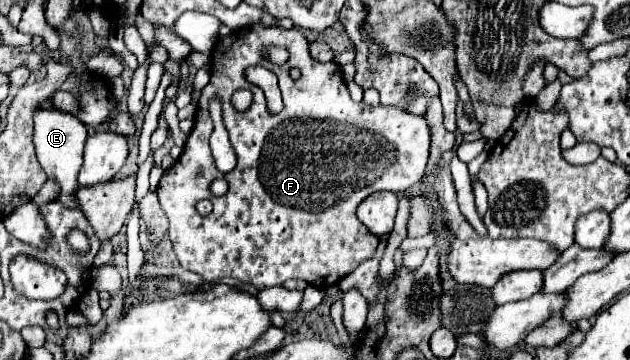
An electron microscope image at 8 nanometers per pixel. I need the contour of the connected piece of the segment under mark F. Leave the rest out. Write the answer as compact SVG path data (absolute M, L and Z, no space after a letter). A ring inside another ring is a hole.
M257 23L219 37L219 43L211 53L211 67L209 85L205 85L197 103L195 127L189 133L179 161L163 173L157 187L161 209L169 219L169 239L181 267L201 275L205 281L235 277L259 291L283 285L287 279L303 279L309 285L325 289L337 285L345 275L355 271L355 267L371 259L379 245L379 237L357 219L359 203L371 193L403 193L421 181L431 145L429 123L425 119L415 119L397 107L369 107L365 103L353 103L339 65L315 61L309 55L309 41L299 29L285 31ZM269 47L285 47L291 55L285 63L275 65L263 55ZM249 65L263 65L279 77L279 89L283 93L281 113L271 113L267 109L263 89L243 79L243 69ZM291 67L301 69L299 79L289 77ZM211 89L217 89L223 97L223 123L237 155L237 167L229 173L217 171L209 146L214 130L207 111ZM237 89L249 89L253 93L253 103L247 111L237 111L233 107L231 95ZM217 177L229 181L229 191L223 197L213 197L209 191L209 183ZM199 199L209 199L213 203L211 215L199 217L195 213L195 203Z

